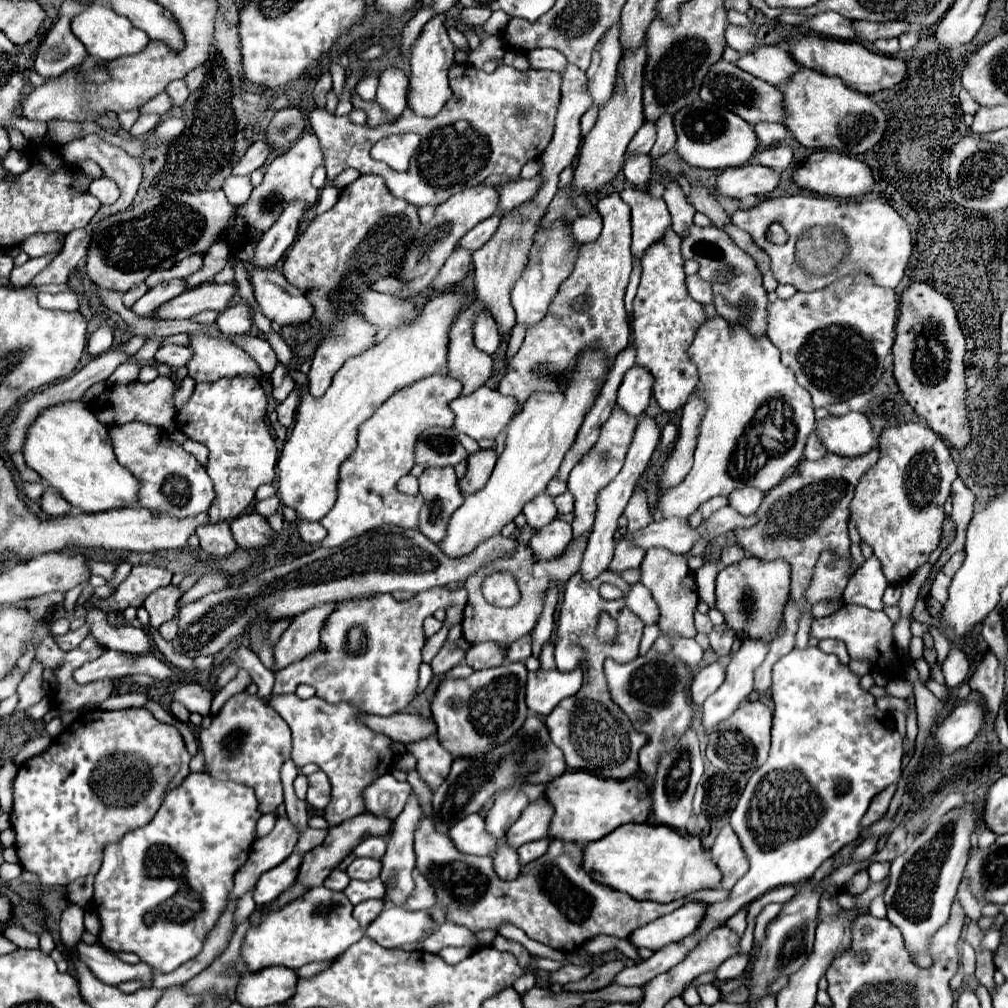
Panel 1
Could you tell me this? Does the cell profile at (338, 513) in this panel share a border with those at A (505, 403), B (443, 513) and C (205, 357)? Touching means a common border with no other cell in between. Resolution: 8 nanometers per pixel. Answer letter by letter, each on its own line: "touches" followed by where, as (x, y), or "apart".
A: touches (451, 410)
B: touches (419, 509)
C: apart

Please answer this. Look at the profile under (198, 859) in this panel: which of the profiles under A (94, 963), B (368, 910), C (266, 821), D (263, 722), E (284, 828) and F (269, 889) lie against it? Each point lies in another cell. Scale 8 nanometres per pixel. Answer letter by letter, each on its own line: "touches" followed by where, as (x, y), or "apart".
A: touches (106, 948)
B: apart
C: touches (256, 825)
D: touches (238, 782)
E: touches (237, 870)
F: apart

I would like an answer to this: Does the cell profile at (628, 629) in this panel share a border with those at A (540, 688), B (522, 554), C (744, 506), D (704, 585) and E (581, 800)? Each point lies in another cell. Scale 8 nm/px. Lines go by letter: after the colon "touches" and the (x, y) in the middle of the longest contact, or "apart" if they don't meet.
A: touches (575, 692)
B: touches (568, 580)
C: apart
D: apart
E: touches (599, 776)

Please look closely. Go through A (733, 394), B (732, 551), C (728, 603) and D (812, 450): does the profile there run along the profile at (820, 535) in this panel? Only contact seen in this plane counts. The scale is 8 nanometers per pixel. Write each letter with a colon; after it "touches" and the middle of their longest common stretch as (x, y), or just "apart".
A: touches (784, 477)
B: touches (741, 547)
C: touches (774, 559)
D: touches (815, 460)

